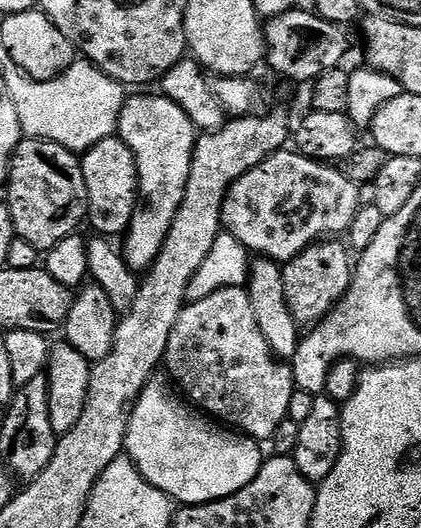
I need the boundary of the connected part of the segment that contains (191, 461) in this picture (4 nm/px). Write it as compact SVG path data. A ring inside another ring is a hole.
M155 375L145 385L129 420L125 436L124 452L137 465L138 471L147 479L147 483L159 487L159 491L163 491L182 506L218 501L247 487L247 483L251 483L251 479L255 479L255 475L261 470L262 446L244 433L234 431L210 419L204 412L198 411L188 400L182 399L178 390L164 376L162 377Z

